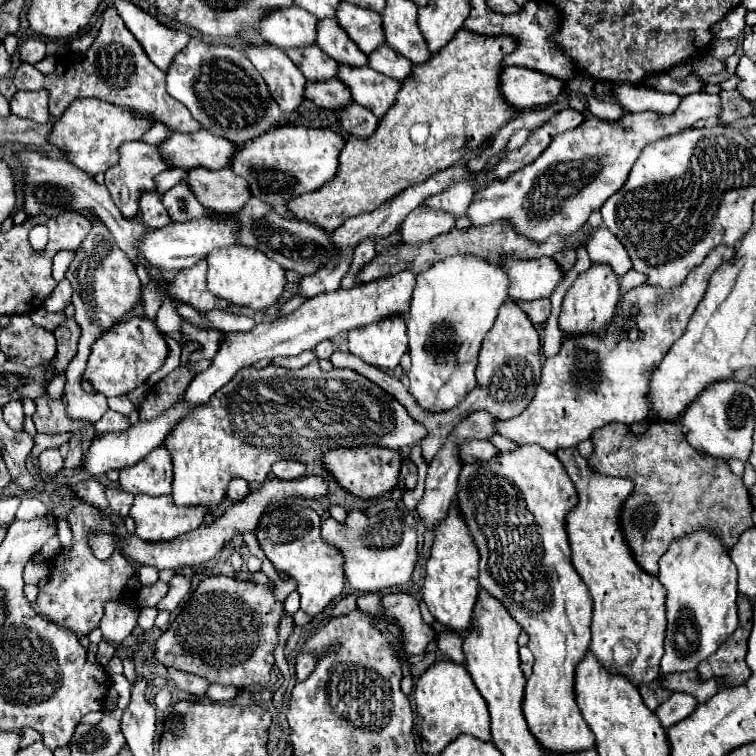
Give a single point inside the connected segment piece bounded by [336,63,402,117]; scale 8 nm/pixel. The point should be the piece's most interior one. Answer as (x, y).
(377, 92)

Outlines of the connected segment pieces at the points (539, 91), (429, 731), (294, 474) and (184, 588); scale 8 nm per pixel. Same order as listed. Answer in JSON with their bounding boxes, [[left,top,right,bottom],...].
[[500,67,564,109],[414,661,490,755],[272,461,306,479],[158,575,192,611]]

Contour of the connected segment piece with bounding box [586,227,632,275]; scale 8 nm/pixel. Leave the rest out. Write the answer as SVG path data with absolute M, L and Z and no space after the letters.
M606 227L592 231L586 249L592 263L608 263L616 275L624 275L632 267L624 245Z

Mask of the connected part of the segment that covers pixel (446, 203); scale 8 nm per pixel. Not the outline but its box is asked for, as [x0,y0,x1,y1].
[424,179,476,215]

